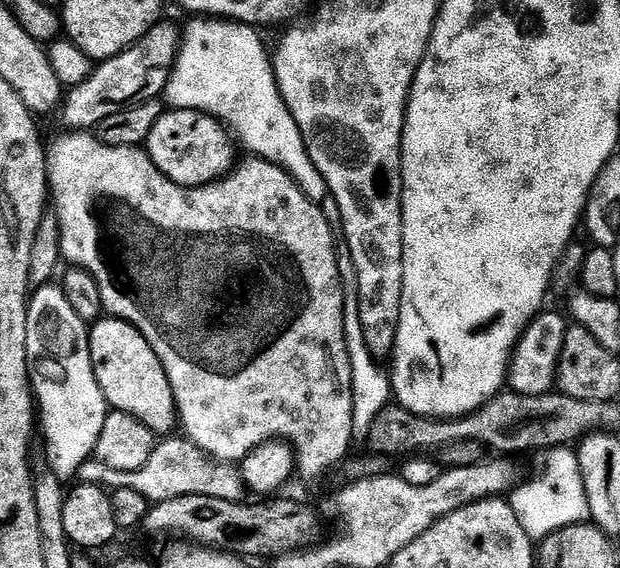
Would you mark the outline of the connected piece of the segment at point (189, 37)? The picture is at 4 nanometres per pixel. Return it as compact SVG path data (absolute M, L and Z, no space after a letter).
M196 18L192 25L186 28L186 43L182 48L182 55L177 59L175 68L168 78L166 97L173 109L189 108L190 110L205 112L217 120L225 122L235 133L241 136L253 157L269 160L284 169L297 186L307 194L311 200L321 201L329 195L328 184L324 176L318 174L314 162L304 145L298 122L290 114L286 102L282 98L280 88L276 84L276 73L270 52L264 49L260 36L255 27L239 22L225 22L220 18Z

